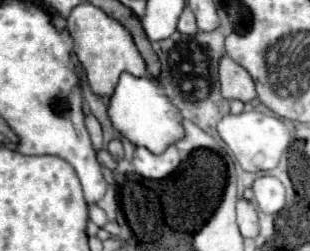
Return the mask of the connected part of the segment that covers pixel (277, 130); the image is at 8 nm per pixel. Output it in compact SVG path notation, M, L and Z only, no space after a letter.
M245 110L241 114L223 116L217 124L217 132L223 138L223 142L233 150L241 168L247 172L265 172L275 168L291 142L291 132L287 124L281 118L263 114L259 110Z

